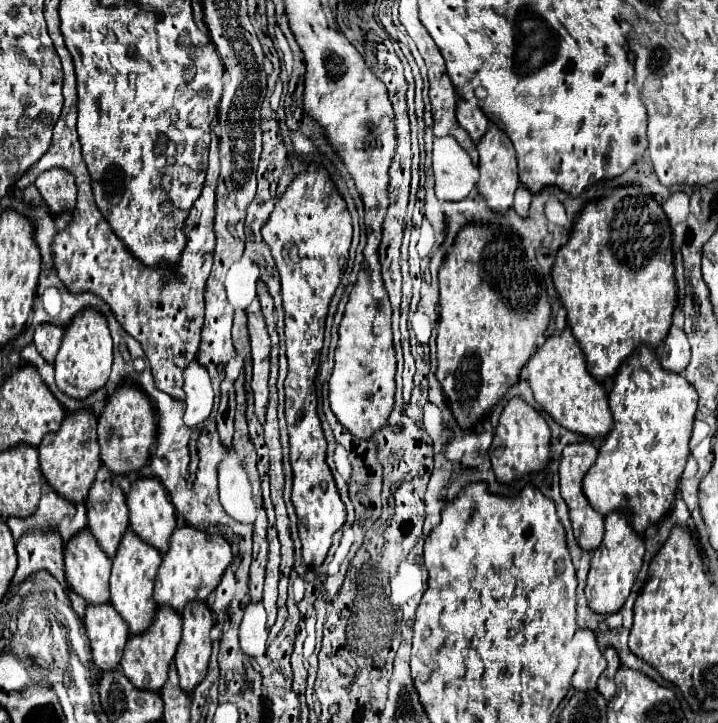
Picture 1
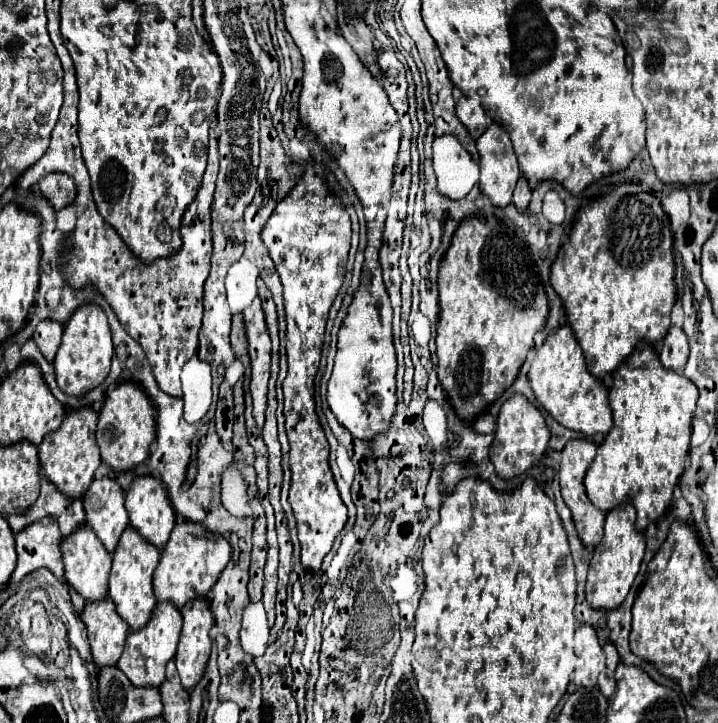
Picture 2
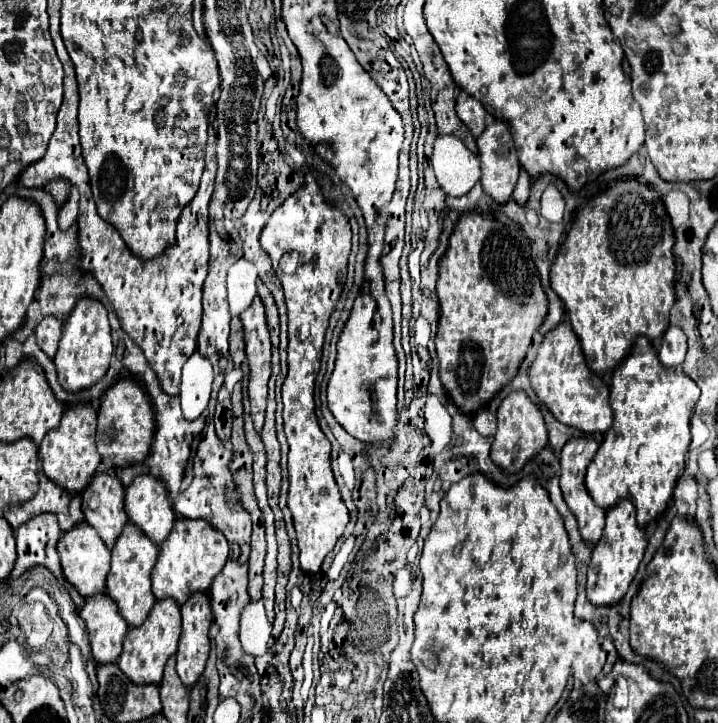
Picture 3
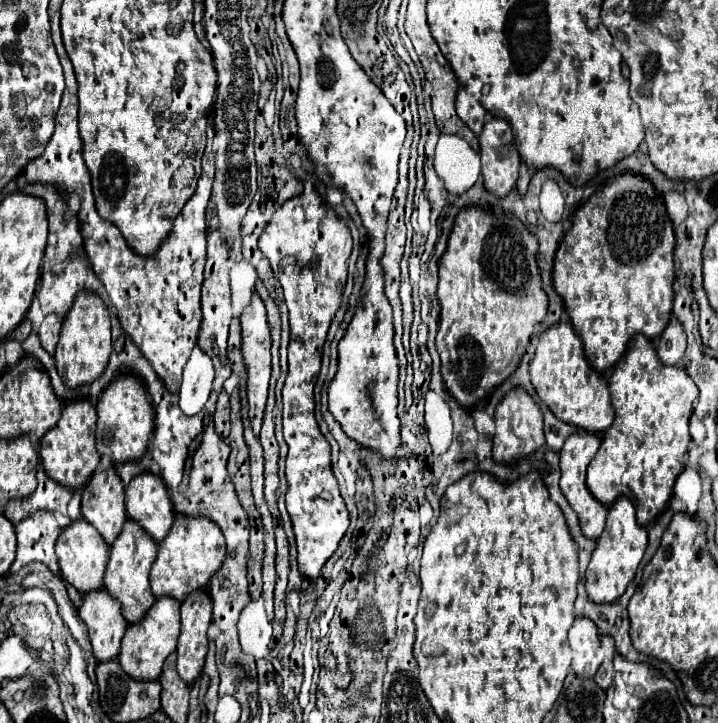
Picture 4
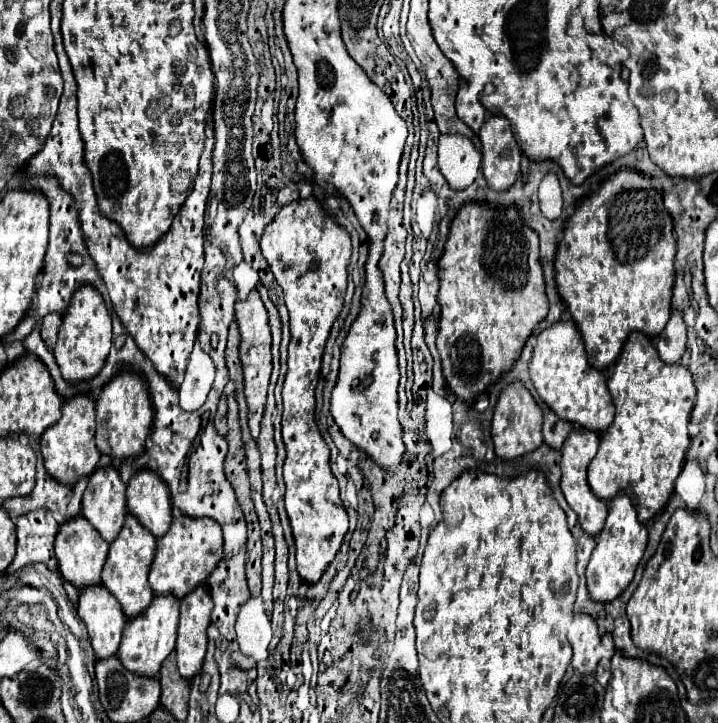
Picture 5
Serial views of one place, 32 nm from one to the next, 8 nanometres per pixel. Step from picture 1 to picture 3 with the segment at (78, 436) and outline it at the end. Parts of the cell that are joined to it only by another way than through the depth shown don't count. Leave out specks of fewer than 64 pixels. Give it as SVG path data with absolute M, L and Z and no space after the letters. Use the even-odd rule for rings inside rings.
M72 404L64 410L60 426L50 430L40 442L38 454L42 460L44 474L56 480L56 484L60 484L62 488L68 488L72 494L80 494L90 484L102 460L94 444L94 432L96 432L96 410L90 404Z

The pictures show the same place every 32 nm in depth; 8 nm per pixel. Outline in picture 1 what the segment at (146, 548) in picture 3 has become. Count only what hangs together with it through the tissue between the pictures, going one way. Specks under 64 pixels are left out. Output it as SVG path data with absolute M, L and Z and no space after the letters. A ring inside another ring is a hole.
M128 530L118 546L118 552L112 562L112 576L110 576L110 602L116 608L116 612L128 622L132 634L144 632L156 612L156 602L152 598L154 590L154 576L156 568L160 566L160 552L146 544L140 536L136 536L132 530Z

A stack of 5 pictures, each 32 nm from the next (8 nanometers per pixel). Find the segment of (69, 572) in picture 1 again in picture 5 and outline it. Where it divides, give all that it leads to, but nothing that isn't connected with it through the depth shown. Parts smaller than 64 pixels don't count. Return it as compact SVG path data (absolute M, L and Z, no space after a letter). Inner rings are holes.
M84 516L66 520L60 526L54 548L56 548L56 558L58 558L58 568L60 568L62 578L72 582L76 588L100 584L100 572L102 572L102 568L106 564L106 556L108 556L108 542L100 536L100 532L96 532L88 524L88 520Z

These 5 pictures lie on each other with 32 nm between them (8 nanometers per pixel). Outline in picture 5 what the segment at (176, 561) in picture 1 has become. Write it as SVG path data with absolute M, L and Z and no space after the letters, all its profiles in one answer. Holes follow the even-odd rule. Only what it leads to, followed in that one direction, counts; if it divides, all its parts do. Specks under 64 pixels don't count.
M186 514L174 516L170 530L158 538L154 562L150 566L150 586L154 594L172 592L186 596L196 584L204 584L222 556L222 530L212 518L192 518Z

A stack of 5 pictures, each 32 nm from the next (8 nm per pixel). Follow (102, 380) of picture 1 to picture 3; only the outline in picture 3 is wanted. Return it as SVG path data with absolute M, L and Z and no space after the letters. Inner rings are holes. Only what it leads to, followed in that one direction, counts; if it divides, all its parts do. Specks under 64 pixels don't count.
M82 296L62 326L62 338L58 344L58 352L54 356L60 384L68 392L90 388L108 370L112 352L114 352L114 346L110 340L110 322L108 322L106 308L102 306L102 302Z

